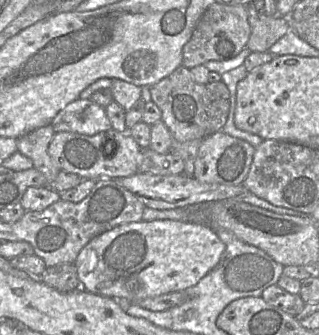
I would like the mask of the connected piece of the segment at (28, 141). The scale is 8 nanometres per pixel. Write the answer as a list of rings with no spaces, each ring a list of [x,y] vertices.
[[[52,126],[38,128],[17,140],[17,152],[33,162],[33,168],[41,172],[50,186],[61,171],[48,154],[48,146],[55,135]]]

